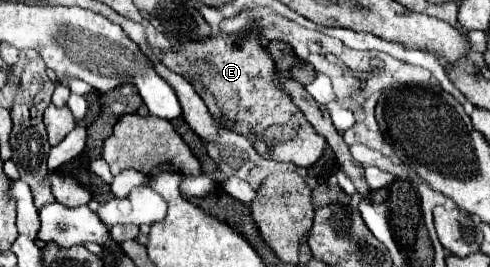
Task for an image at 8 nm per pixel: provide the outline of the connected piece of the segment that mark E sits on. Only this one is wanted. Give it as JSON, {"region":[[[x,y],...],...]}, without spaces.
{"region":[[[253,29],[249,33],[249,37],[245,39],[241,35],[241,39],[245,41],[239,49],[235,49],[235,41],[239,37],[235,35],[215,35],[209,37],[205,41],[193,41],[193,43],[185,43],[179,51],[167,51],[163,53],[161,61],[175,73],[179,73],[181,77],[185,77],[193,89],[197,91],[197,95],[205,101],[211,117],[223,127],[229,129],[233,133],[245,135],[253,147],[257,147],[259,155],[265,155],[265,159],[277,159],[277,161],[287,161],[293,163],[297,167],[311,167],[313,163],[319,161],[319,157],[323,155],[323,147],[325,147],[325,139],[311,127],[311,123],[305,119],[305,115],[291,103],[289,95],[283,93],[277,83],[275,83],[275,65],[273,59],[269,57],[269,53],[259,45],[259,35],[257,29]]]}

